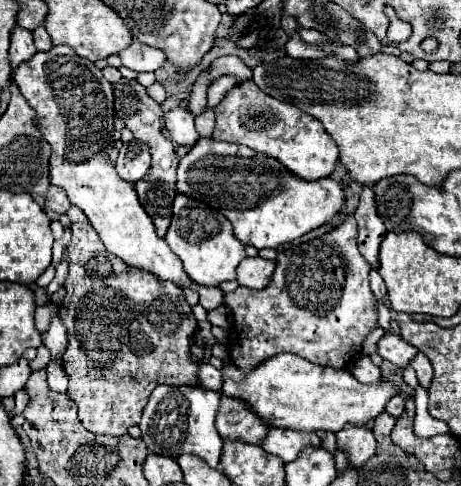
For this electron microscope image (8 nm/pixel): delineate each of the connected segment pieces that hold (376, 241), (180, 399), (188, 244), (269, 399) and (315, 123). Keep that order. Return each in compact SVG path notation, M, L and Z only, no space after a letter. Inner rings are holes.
M362 187L360 205L354 213L358 221L358 247L360 255L366 259L370 267L378 267L378 249L386 235L386 227L382 219L376 215L376 205L372 201L372 187Z
M160 385L152 391L148 405L144 407L140 419L142 439L150 453L160 453L174 457L174 453L194 453L202 457L208 465L216 467L222 455L222 437L216 431L216 413L220 405L220 395L204 387L172 387Z
M176 195L172 211L174 215L166 233L166 243L170 245L172 253L180 257L188 277L194 283L206 287L218 287L224 281L236 279L236 267L246 257L246 253L244 245L234 239L232 225L228 223L228 219L222 213L210 209L206 203L188 199L184 195Z
M280 353L266 361L262 361L250 373L242 373L234 363L224 363L222 367L222 395L240 399L250 411L254 411L266 425L294 429L294 431L332 431L338 433L346 423L360 423L366 425L370 419L376 419L386 403L398 393L398 387L390 381L382 381L378 385L364 385L354 379L354 375L346 369L332 369L314 365L308 359L294 355L294 353Z
M240 81L238 85L234 85L214 107L214 113L216 127L212 139L246 145L254 151L262 151L274 159L280 159L280 163L298 179L316 181L334 173L338 147L324 131L322 123L290 103L282 103L278 99L272 99L270 95L264 95L264 91L256 87L256 83Z

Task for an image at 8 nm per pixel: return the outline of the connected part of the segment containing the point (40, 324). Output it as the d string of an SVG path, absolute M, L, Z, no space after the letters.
M52 302L50 305L41 305L36 308L35 311L35 327L40 332L45 331L50 324L52 314L56 313L58 307Z

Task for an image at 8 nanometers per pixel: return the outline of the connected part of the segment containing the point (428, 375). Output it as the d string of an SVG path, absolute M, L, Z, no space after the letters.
M418 353L418 355L414 357L412 367L414 367L416 375L418 375L420 385L422 385L424 389L428 389L428 387L430 387L430 381L432 381L432 365L430 365L428 359L424 357L424 353Z

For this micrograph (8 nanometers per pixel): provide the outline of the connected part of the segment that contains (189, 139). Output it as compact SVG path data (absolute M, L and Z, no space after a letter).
M174 107L170 111L164 113L164 125L170 131L170 137L178 143L178 145L194 145L198 141L198 131L194 127L194 119L190 115L190 111Z

